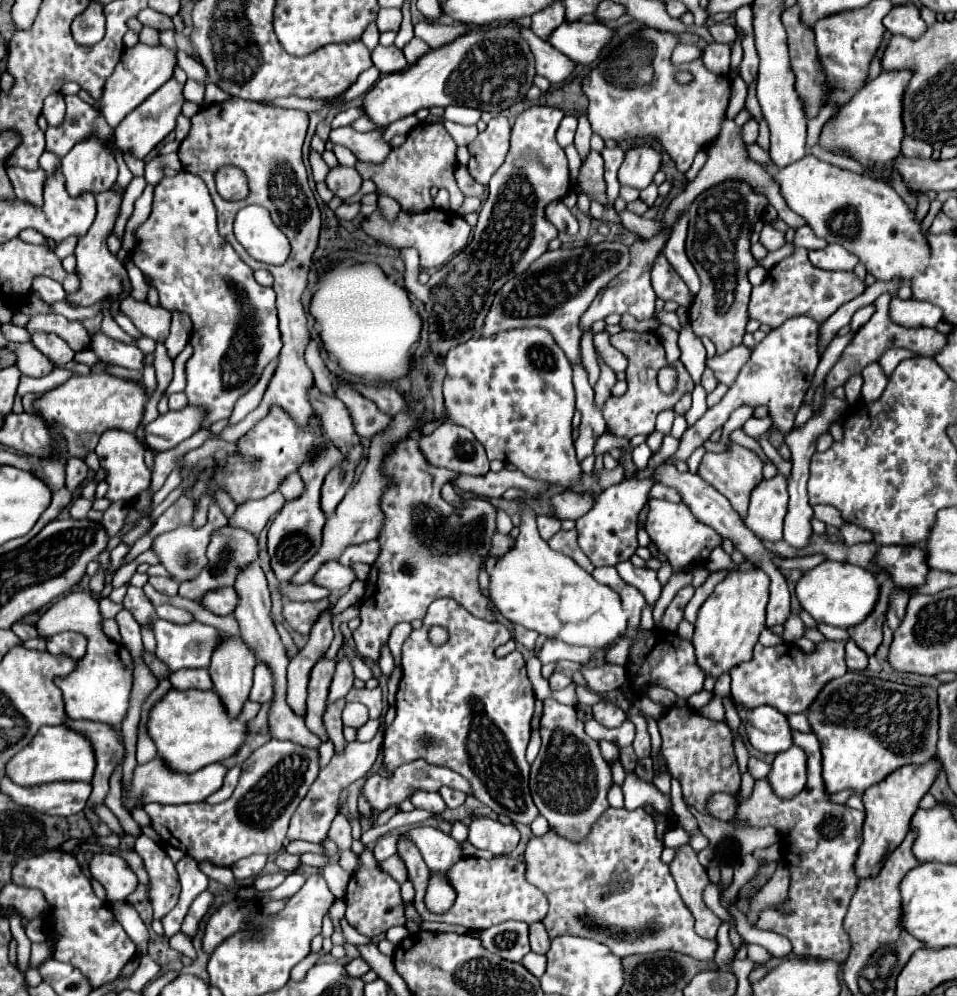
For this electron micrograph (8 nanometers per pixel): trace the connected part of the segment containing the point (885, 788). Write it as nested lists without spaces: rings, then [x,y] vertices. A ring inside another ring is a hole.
[[[937,759],[929,761],[927,765],[921,767],[903,767],[891,773],[887,779],[883,779],[879,785],[873,785],[863,793],[863,805],[865,805],[865,823],[863,823],[863,843],[859,847],[857,859],[855,859],[855,875],[859,879],[875,877],[879,873],[883,859],[889,851],[889,845],[899,847],[903,837],[909,831],[909,821],[919,807],[921,797],[929,791],[931,783],[935,781],[937,771],[941,769],[941,763]]]

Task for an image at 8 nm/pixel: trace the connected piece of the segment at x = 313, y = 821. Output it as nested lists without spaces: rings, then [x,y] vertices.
[[[385,725],[381,727],[381,731],[369,741],[369,743],[345,743],[345,749],[341,753],[335,753],[331,763],[321,769],[317,781],[311,785],[309,793],[305,795],[305,799],[299,803],[297,811],[293,813],[291,817],[291,823],[289,823],[289,831],[287,831],[287,837],[291,841],[295,839],[303,839],[303,841],[315,841],[315,843],[321,843],[325,837],[327,837],[327,829],[331,825],[331,821],[335,819],[337,815],[337,799],[339,799],[339,793],[349,787],[353,781],[361,779],[367,775],[367,771],[371,769],[371,765],[375,763],[377,755],[379,755],[379,747],[383,743],[383,729]]]

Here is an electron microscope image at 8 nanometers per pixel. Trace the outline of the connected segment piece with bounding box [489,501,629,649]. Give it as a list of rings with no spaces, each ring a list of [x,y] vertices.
[[[517,501],[517,505],[521,515],[519,537],[515,547],[491,569],[489,577],[489,593],[495,609],[513,623],[567,645],[607,649],[617,643],[623,637],[629,619],[619,595],[607,585],[597,583],[593,575],[571,561],[571,557],[549,549],[537,533],[535,511],[525,501]]]

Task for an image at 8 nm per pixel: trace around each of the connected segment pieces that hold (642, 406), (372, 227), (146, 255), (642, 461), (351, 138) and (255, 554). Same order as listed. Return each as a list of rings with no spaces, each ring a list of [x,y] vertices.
[[[621,331],[617,335],[611,335],[611,343],[613,347],[617,347],[627,359],[629,359],[629,367],[627,367],[627,393],[623,397],[609,397],[603,405],[603,417],[607,421],[607,425],[613,429],[613,433],[617,437],[635,437],[635,435],[649,435],[655,429],[655,417],[659,411],[663,409],[671,409],[685,393],[693,391],[693,379],[687,373],[687,369],[683,367],[681,361],[675,361],[675,369],[679,371],[679,385],[677,391],[673,395],[663,395],[657,387],[657,371],[667,365],[665,359],[665,351],[661,345],[661,339],[657,335],[657,331],[645,331],[645,333],[637,333],[637,331]]]
[[[433,209],[423,213],[401,211],[395,223],[387,223],[385,219],[379,217],[379,211],[375,211],[363,221],[363,231],[371,235],[373,239],[385,241],[391,247],[415,247],[419,251],[423,269],[445,265],[453,255],[463,251],[471,235],[471,227],[463,217],[457,217],[457,221],[451,221],[451,215],[447,215],[445,211],[433,211]]]
[[[177,173],[177,177],[163,179],[155,185],[153,211],[149,219],[137,229],[137,247],[133,263],[153,281],[159,291],[161,307],[169,311],[185,311],[193,321],[191,345],[193,355],[185,363],[187,389],[185,395],[191,405],[205,411],[201,429],[209,429],[215,421],[227,419],[235,401],[259,381],[263,369],[279,355],[281,337],[277,329],[275,291],[263,287],[253,279],[253,269],[241,261],[235,249],[223,241],[216,229],[216,209],[207,185],[193,173]]]
[[[641,443],[633,449],[633,461],[635,461],[635,465],[639,465],[639,469],[647,467],[649,457],[651,457],[651,449],[647,447],[647,443]]]
[[[339,127],[329,133],[329,141],[333,145],[343,145],[347,147],[359,161],[367,163],[383,163],[391,147],[381,139],[379,131],[369,131],[369,133],[359,133],[351,127]]]
[[[231,525],[219,527],[211,535],[211,541],[209,541],[209,547],[207,547],[207,559],[209,559],[209,563],[203,569],[203,573],[199,573],[199,577],[195,577],[191,581],[183,581],[179,585],[179,595],[181,597],[199,601],[201,595],[207,593],[207,591],[213,591],[213,589],[219,589],[219,587],[233,587],[237,575],[247,565],[259,563],[259,543],[257,543],[257,537],[247,533],[245,529],[235,529]]]

